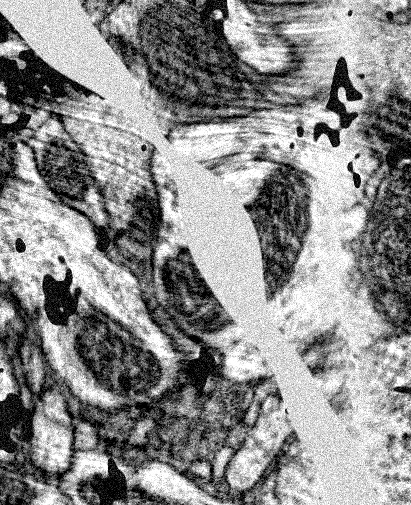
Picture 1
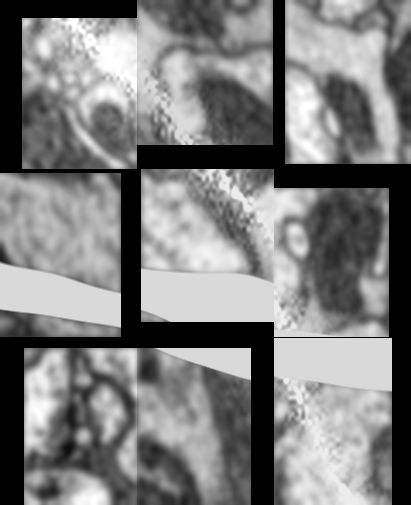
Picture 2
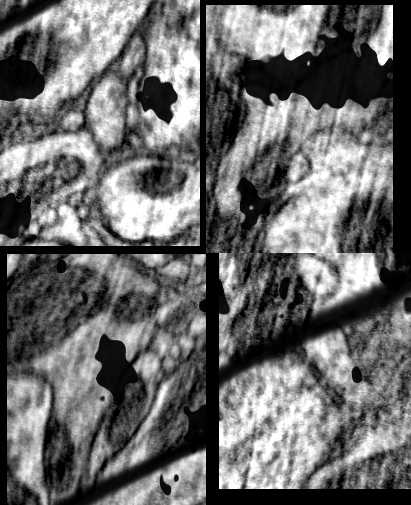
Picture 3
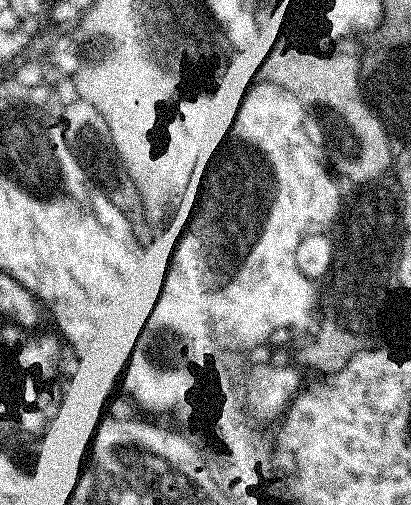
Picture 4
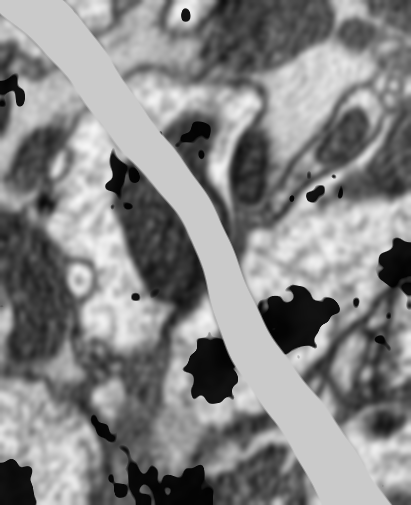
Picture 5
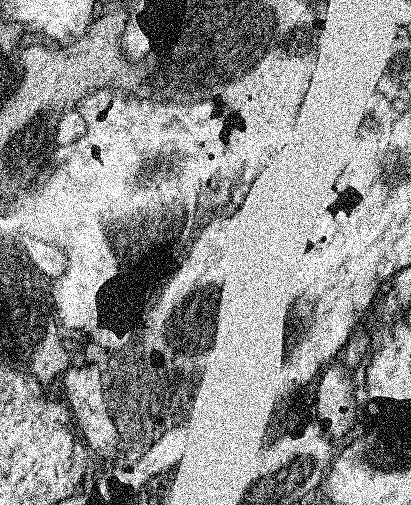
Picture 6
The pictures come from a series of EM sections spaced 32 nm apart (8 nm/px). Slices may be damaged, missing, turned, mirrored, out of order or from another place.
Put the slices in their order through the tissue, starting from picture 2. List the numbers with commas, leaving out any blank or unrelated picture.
2, 5, 4, 3, 6, 1

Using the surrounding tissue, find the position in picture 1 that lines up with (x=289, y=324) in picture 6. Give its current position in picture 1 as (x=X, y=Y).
(x=98, y=340)

